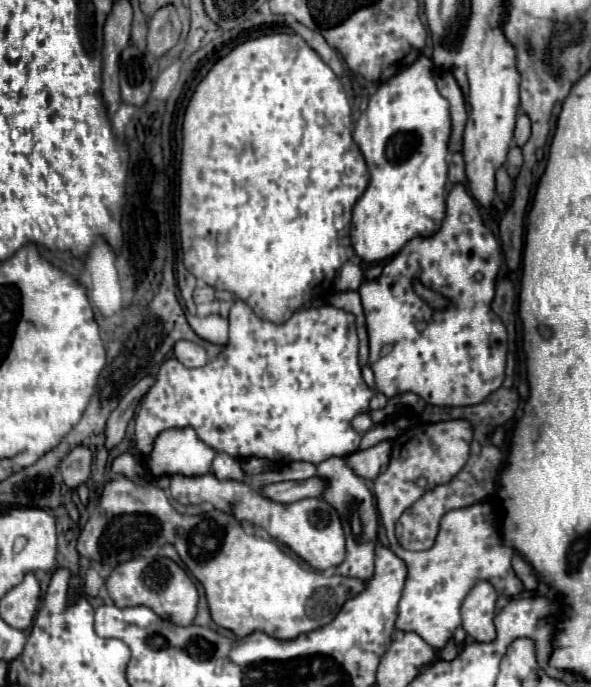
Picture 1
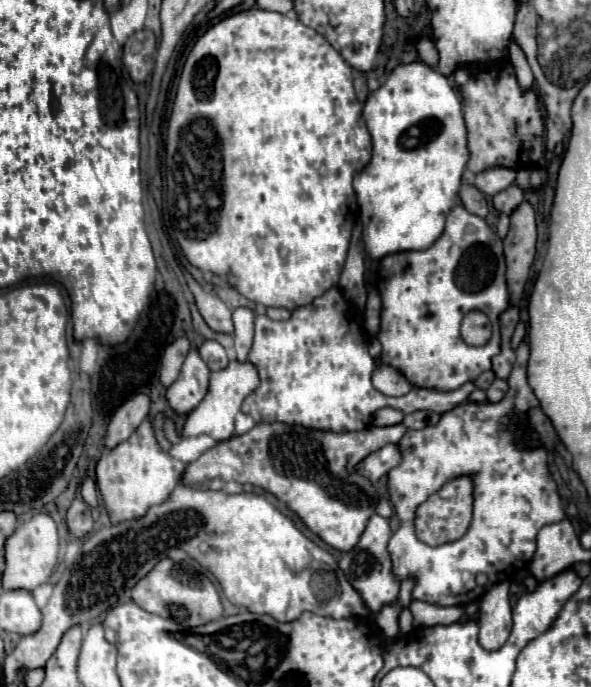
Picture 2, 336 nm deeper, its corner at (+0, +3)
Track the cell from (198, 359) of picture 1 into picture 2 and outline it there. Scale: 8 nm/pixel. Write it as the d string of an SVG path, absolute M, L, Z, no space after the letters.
M206 340L198 352L210 370L222 370L224 366L228 366L226 350L216 340Z

